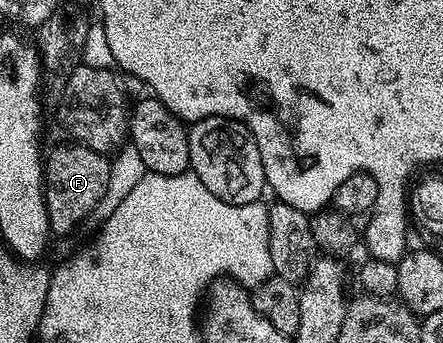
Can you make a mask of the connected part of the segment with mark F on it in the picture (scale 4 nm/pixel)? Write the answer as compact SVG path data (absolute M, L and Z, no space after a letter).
M60 145L44 162L44 202L48 212L48 227L53 234L64 237L84 220L91 218L95 205L107 189L109 158L85 145Z

